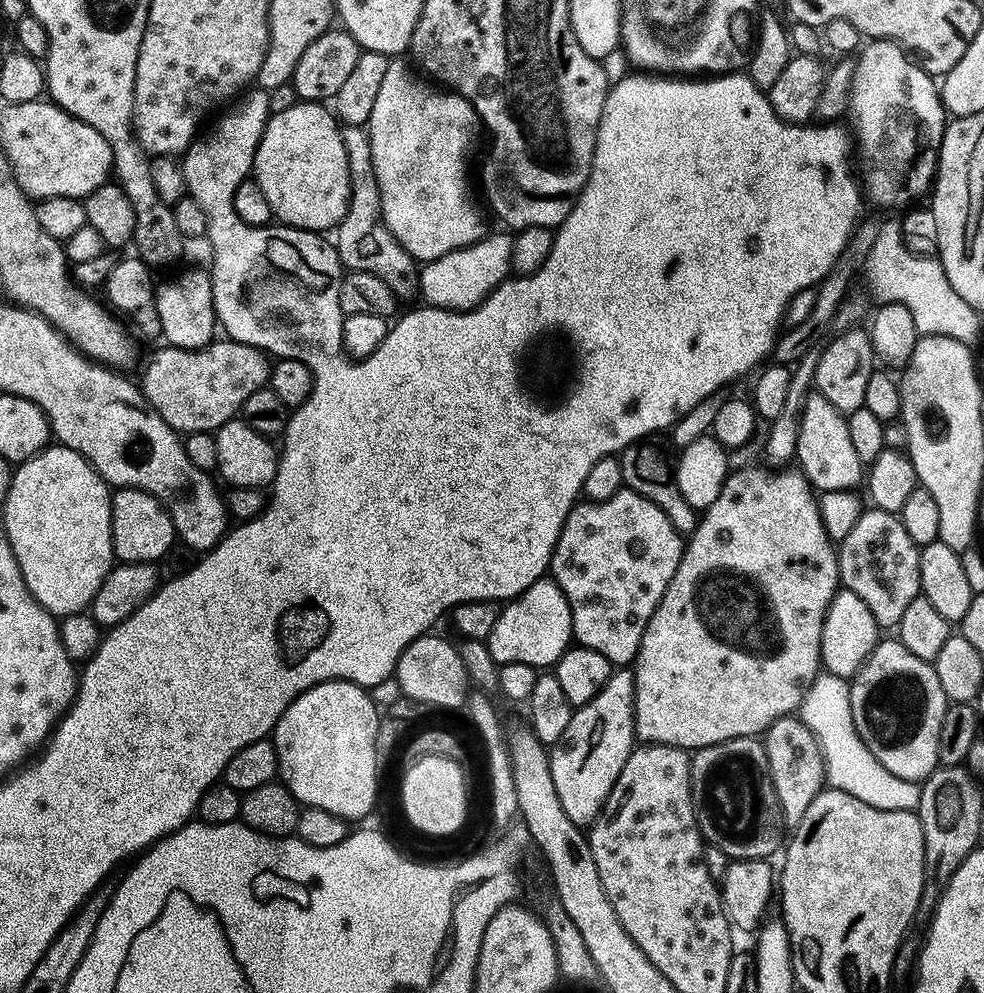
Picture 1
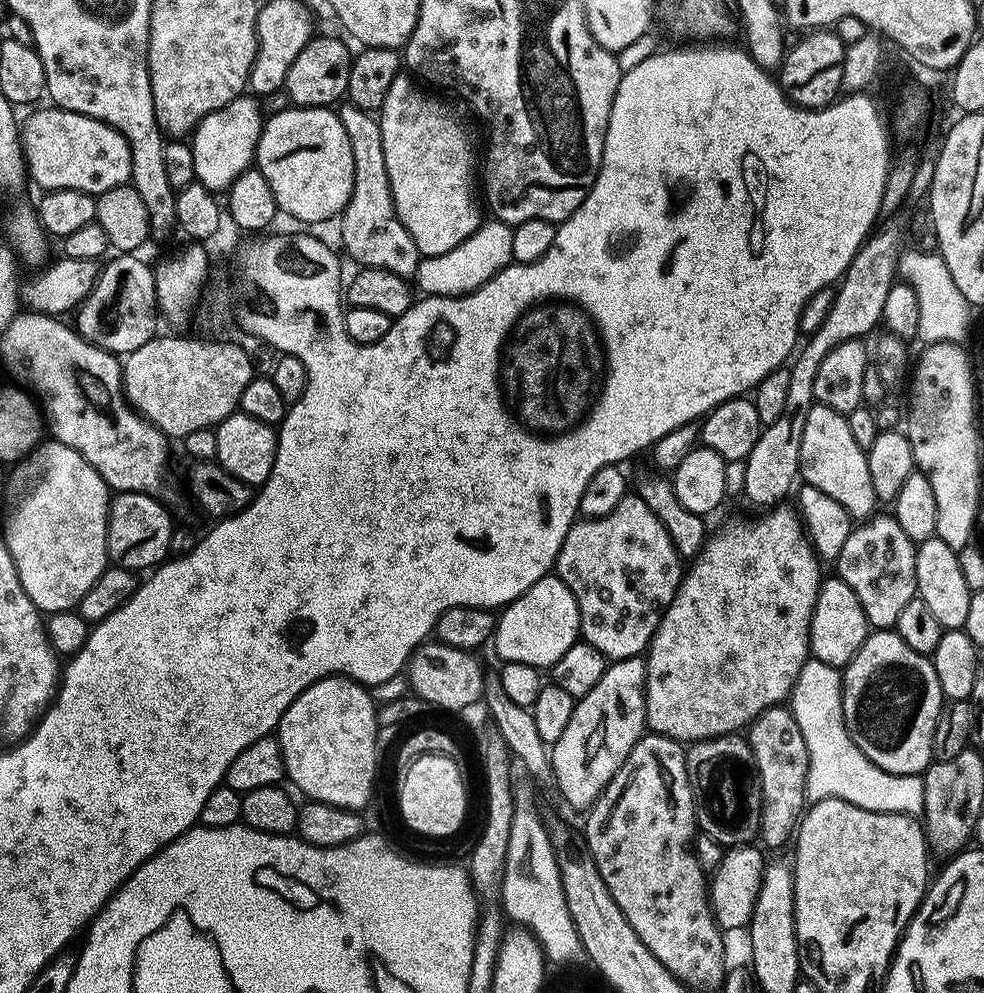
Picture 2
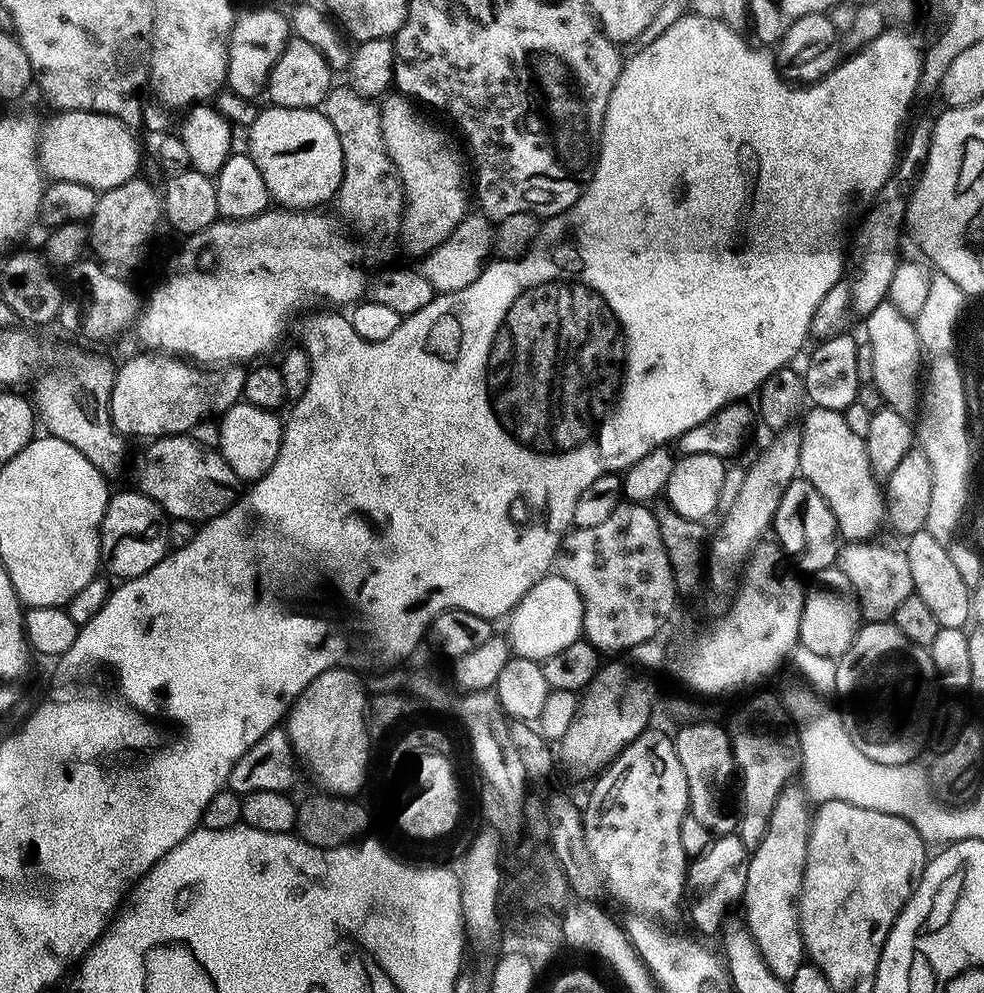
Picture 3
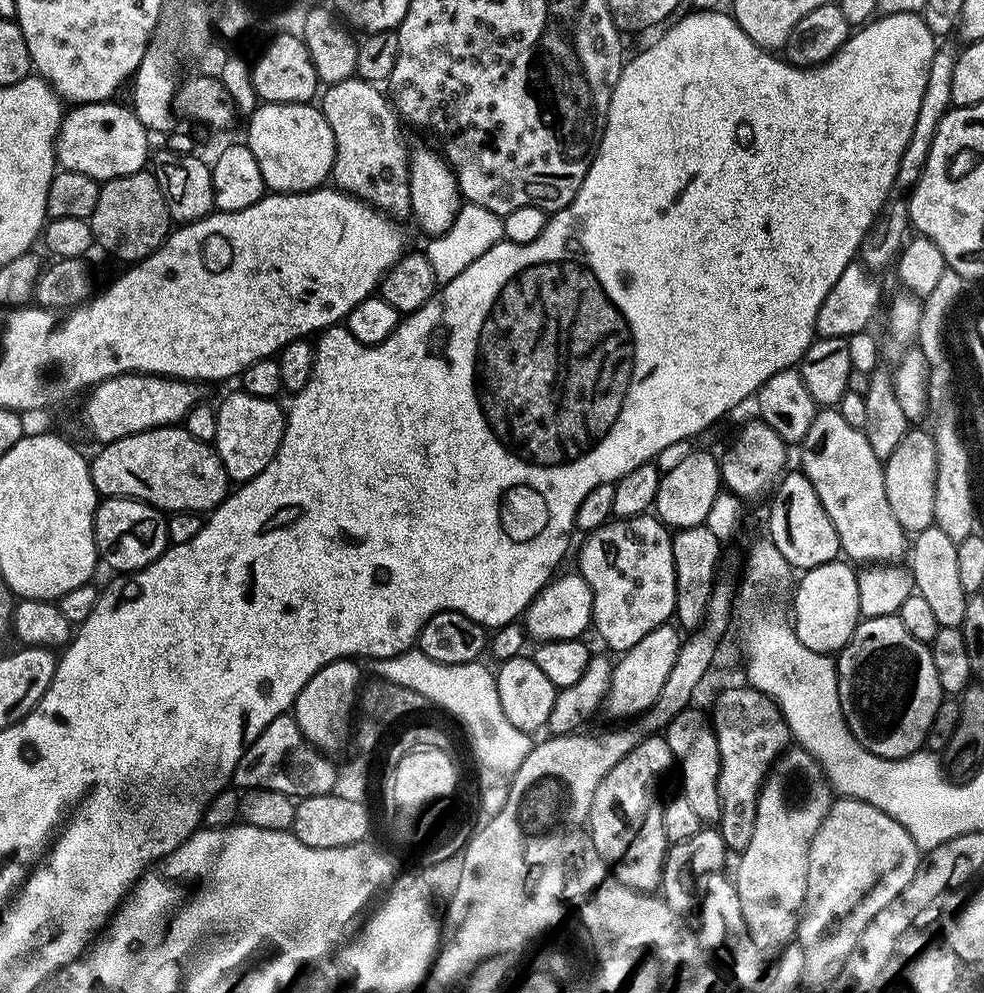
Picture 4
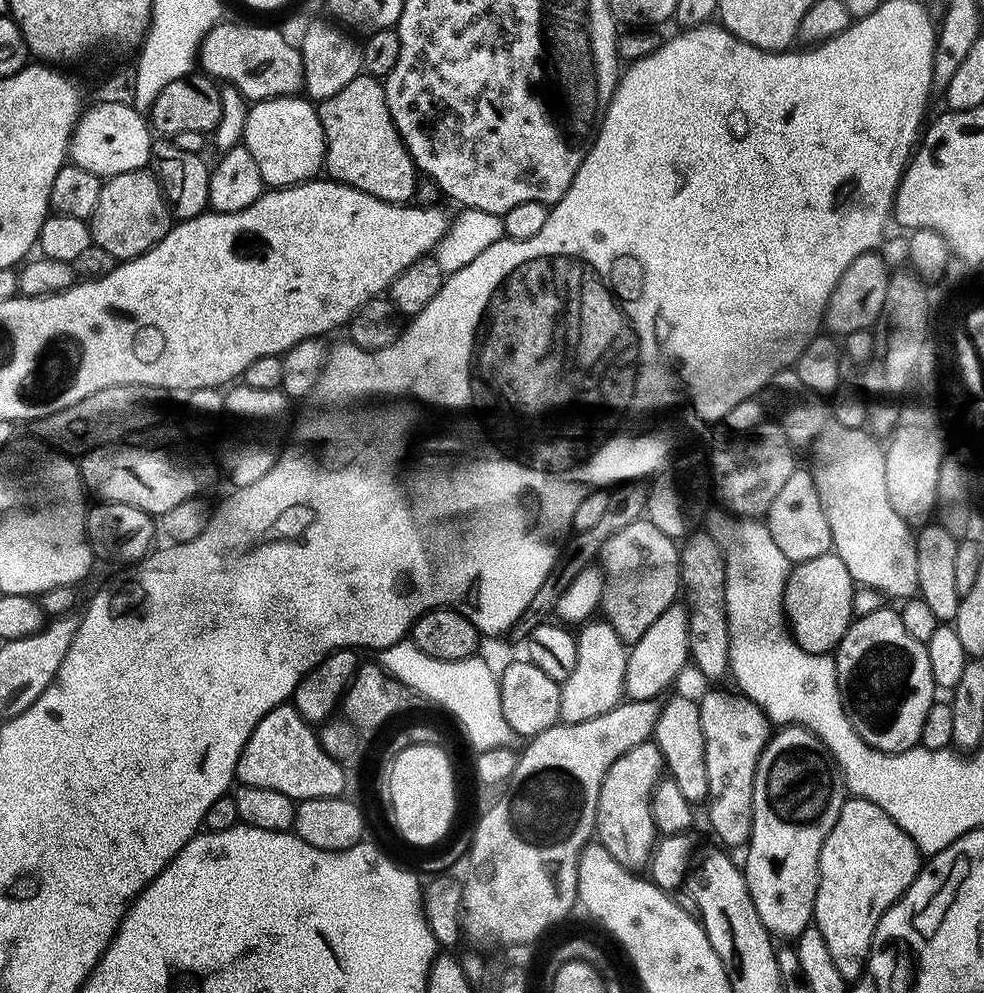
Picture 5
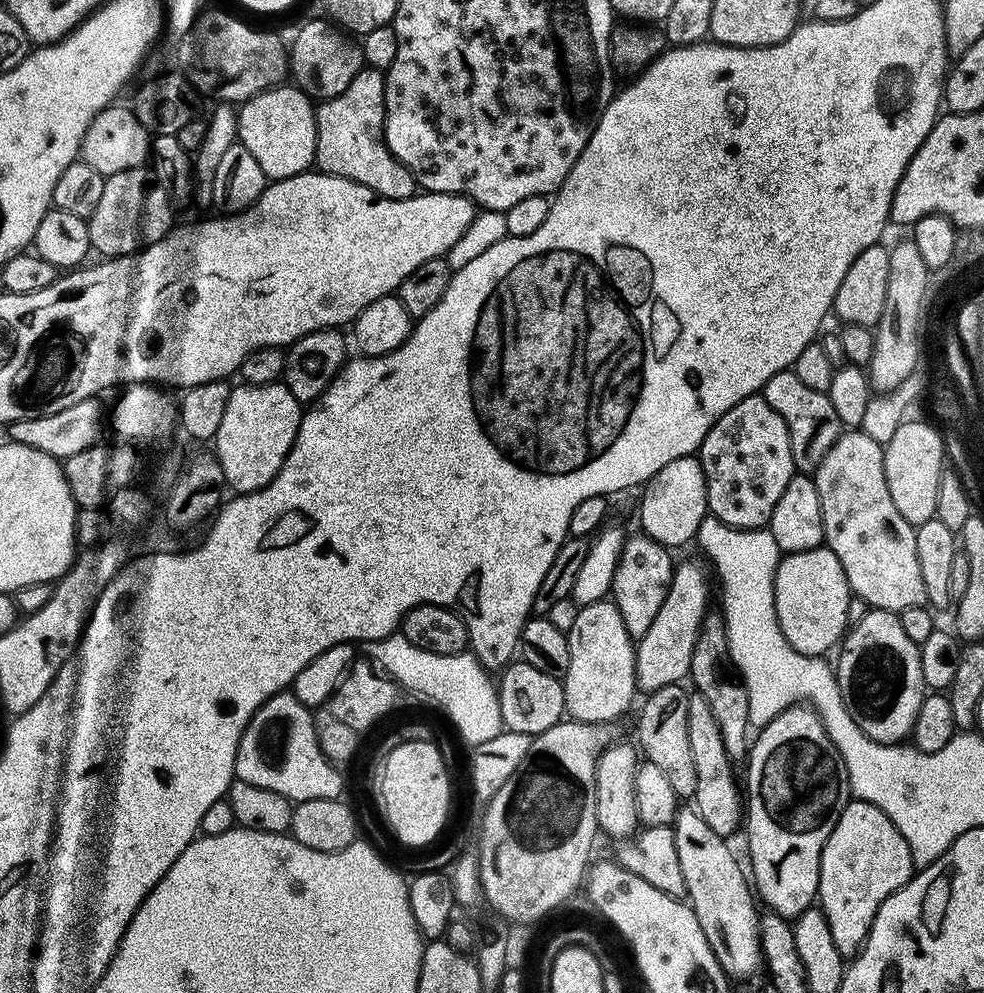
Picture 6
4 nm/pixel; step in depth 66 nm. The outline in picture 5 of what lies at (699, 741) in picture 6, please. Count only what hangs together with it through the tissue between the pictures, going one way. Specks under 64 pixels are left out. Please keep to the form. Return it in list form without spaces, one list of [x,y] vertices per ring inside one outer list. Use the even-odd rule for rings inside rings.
[[[708,692],[699,697],[700,722],[704,739],[704,757],[706,758],[706,809],[708,808],[708,824],[712,832],[721,840],[723,847],[733,850],[747,845],[752,836],[752,795],[754,794],[754,778],[758,758],[774,735],[774,725],[766,713],[743,694],[731,696],[728,692]]]

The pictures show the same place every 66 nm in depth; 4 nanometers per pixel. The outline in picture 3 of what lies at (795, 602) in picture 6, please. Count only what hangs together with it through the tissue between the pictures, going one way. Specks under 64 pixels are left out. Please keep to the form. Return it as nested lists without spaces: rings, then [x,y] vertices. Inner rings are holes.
[[[839,566],[827,568],[825,572],[819,573],[818,580],[824,588],[816,588],[813,592],[811,589],[804,597],[799,647],[805,652],[839,658],[846,654],[846,650],[850,650],[861,627],[862,617],[856,598],[849,591],[846,574]]]

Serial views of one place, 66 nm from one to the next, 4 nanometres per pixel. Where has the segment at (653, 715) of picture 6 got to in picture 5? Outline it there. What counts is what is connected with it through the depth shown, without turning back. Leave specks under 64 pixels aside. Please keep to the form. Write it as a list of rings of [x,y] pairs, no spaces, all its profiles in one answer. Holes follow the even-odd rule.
[[[671,696],[663,701],[663,708],[658,714],[654,742],[664,759],[667,775],[676,783],[678,790],[682,790],[682,798],[686,798],[693,806],[703,805],[708,787],[700,706],[695,699],[691,700],[688,696]]]

